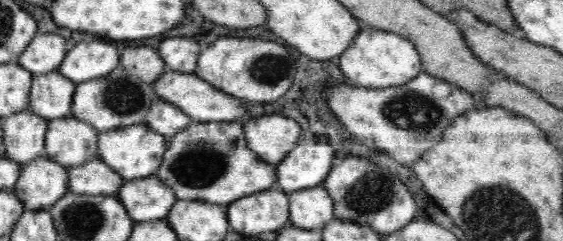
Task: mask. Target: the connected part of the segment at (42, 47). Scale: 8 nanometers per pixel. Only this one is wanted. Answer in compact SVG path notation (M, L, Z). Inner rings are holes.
M40 32L22 51L16 62L33 74L58 70L71 43L54 33Z

